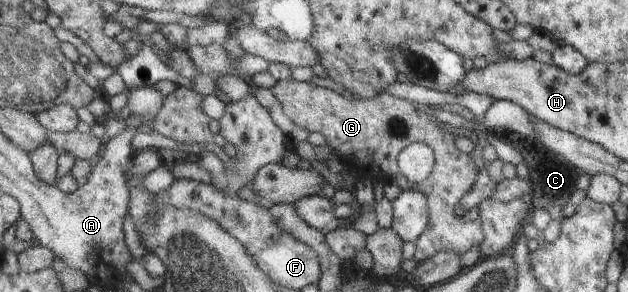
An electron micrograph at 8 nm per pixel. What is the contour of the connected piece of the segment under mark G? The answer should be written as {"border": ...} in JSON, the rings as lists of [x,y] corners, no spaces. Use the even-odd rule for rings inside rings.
{"border":[[[283,79],[271,88],[274,96],[282,103],[285,114],[297,125],[307,128],[310,132],[321,132],[333,148],[349,167],[352,172],[359,172],[362,178],[372,177],[376,180],[386,178],[390,182],[399,184],[403,192],[408,190],[424,192],[430,202],[432,212],[432,222],[425,231],[423,237],[417,242],[416,260],[419,263],[429,262],[441,251],[453,251],[463,256],[465,252],[471,252],[473,248],[479,248],[485,242],[482,223],[480,219],[479,206],[474,206],[467,211],[465,216],[460,217],[456,213],[456,206],[459,202],[475,188],[479,182],[479,168],[475,160],[468,153],[462,152],[455,144],[455,135],[443,128],[439,128],[429,120],[427,114],[419,112],[417,106],[411,101],[398,98],[393,94],[381,93],[372,99],[351,100],[329,88],[317,86],[311,81],[299,81],[296,79]],[[415,143],[425,143],[433,147],[436,152],[437,166],[433,174],[429,176],[425,183],[414,183],[400,167],[401,153]]]}

